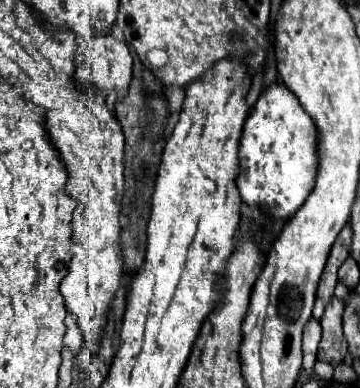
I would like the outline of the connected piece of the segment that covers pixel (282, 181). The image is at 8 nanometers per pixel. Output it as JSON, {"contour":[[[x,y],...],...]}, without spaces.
{"contour":[[[271,85],[257,99],[241,133],[237,175],[241,199],[249,207],[263,209],[269,217],[289,217],[305,203],[307,195],[311,193],[311,183],[315,183],[315,125],[307,111],[303,111],[303,107],[297,103],[295,95],[287,91],[287,87]]]}

